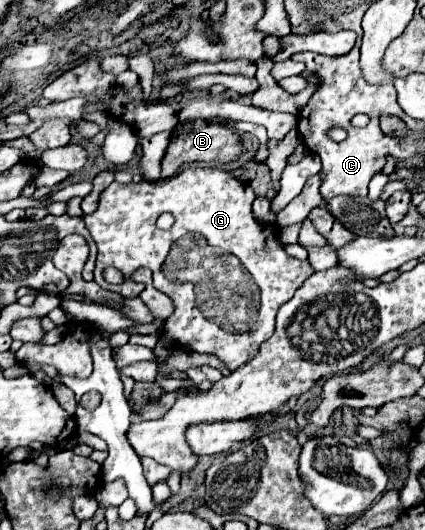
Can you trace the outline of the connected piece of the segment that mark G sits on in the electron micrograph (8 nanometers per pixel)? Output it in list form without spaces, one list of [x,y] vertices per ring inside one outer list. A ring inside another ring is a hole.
[[[186,166],[176,176],[168,180],[140,180],[140,182],[112,182],[108,188],[100,192],[98,210],[94,214],[84,216],[84,224],[98,246],[94,280],[108,290],[122,294],[124,298],[136,298],[142,290],[142,282],[134,282],[130,276],[138,268],[152,270],[152,284],[168,294],[176,310],[170,316],[170,334],[168,338],[174,344],[180,344],[186,352],[200,354],[216,354],[230,370],[250,362],[260,344],[268,340],[274,332],[274,318],[280,304],[288,302],[296,288],[304,284],[304,280],[314,272],[306,260],[290,258],[278,240],[278,228],[258,224],[252,216],[254,192],[250,186],[230,176],[226,170],[210,168],[210,166]],[[162,212],[170,212],[174,216],[174,224],[168,230],[156,226],[156,220]],[[186,234],[202,236],[210,246],[220,248],[226,254],[238,258],[242,268],[254,280],[254,312],[244,312],[246,326],[244,330],[228,330],[228,326],[218,324],[214,318],[206,318],[198,306],[194,284],[172,280],[164,272],[166,256],[176,240]],[[112,266],[122,272],[122,284],[110,284],[104,280],[102,272]]]

